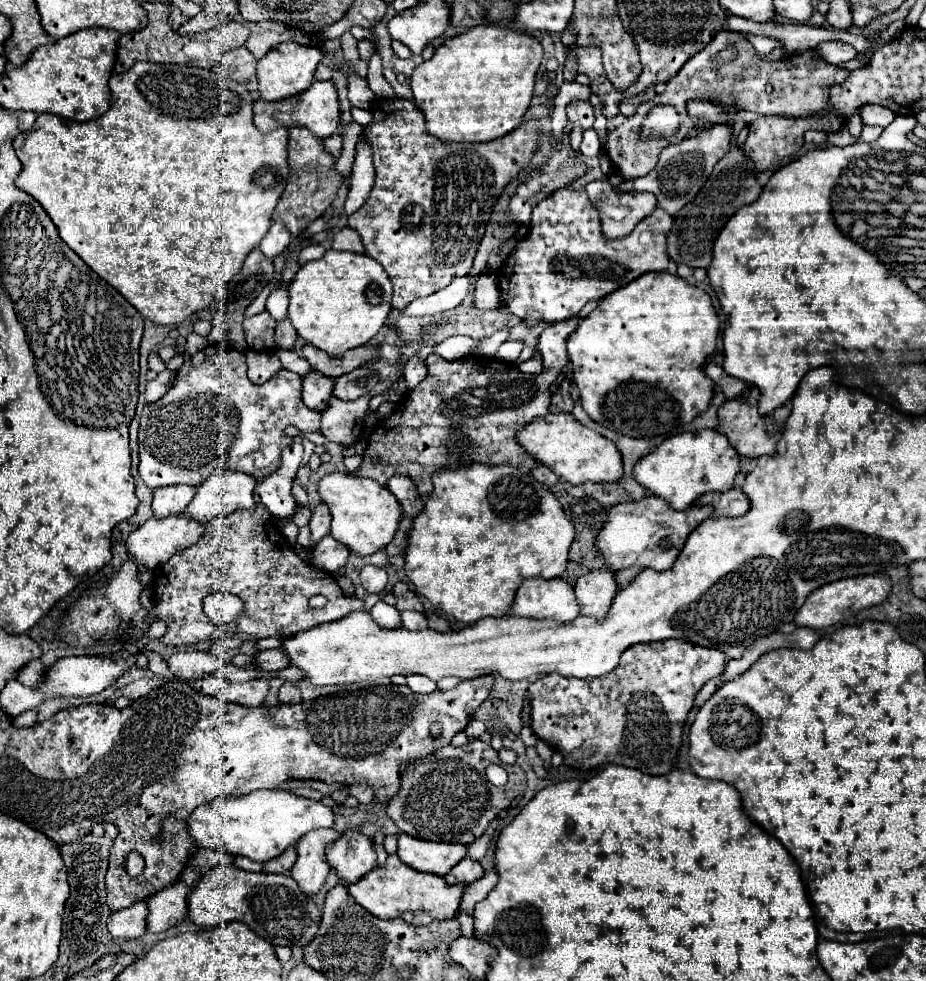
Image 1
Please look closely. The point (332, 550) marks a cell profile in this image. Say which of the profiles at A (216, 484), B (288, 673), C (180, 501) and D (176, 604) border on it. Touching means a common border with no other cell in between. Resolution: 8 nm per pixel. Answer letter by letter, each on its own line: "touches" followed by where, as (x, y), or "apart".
A: apart
B: apart
C: apart
D: touches (320, 569)

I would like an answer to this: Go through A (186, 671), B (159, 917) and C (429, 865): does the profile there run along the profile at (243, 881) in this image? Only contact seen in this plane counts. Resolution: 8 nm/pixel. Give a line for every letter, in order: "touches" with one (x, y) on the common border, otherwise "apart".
A: apart
B: touches (187, 903)
C: apart

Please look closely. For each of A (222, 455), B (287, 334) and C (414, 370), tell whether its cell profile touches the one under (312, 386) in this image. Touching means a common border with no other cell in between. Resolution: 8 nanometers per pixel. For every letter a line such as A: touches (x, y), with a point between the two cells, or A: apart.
A: touches (304, 402)
B: apart
C: apart

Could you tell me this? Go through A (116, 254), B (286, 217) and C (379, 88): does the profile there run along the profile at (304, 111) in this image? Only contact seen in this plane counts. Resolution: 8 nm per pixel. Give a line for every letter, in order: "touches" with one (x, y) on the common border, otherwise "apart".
A: touches (256, 126)
B: touches (309, 130)
C: apart

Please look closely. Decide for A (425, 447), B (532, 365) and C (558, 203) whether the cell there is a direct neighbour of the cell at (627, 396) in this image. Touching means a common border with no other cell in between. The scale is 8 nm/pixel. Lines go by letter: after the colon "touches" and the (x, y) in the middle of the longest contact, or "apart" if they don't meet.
A: touches (567, 339)
B: apart
C: touches (631, 282)

